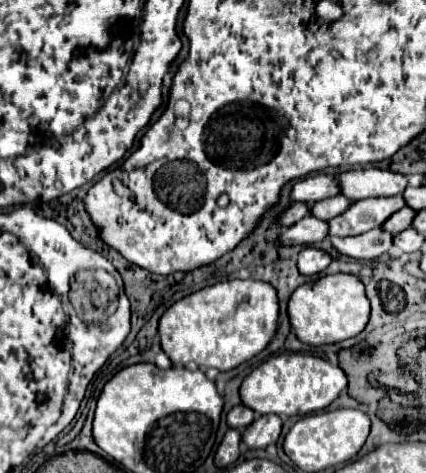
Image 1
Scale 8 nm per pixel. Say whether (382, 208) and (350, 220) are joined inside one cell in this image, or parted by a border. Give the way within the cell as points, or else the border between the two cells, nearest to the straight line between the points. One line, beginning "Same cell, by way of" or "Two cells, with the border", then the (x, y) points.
Same cell, by way of (364, 211)

